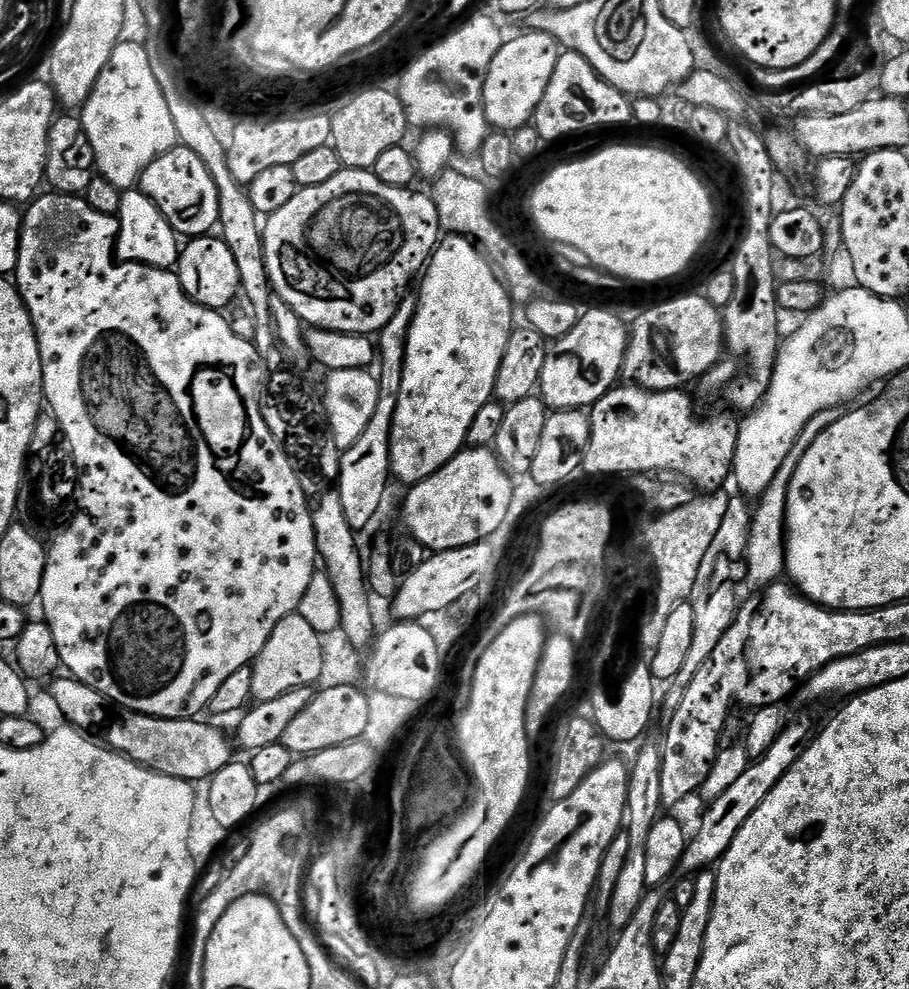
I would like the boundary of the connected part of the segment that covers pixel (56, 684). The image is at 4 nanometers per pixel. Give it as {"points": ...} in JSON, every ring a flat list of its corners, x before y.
{"points":[[68,674,53,679,51,684,50,694,58,702,65,721,71,727,99,738,112,751,121,752,135,764,152,772,189,782,207,782,214,774,218,774,218,770,222,770,222,766,233,763,234,744,229,733,227,736,222,729,207,724,204,718,167,720,147,716,122,706,106,694,94,690,94,686,86,686]]}

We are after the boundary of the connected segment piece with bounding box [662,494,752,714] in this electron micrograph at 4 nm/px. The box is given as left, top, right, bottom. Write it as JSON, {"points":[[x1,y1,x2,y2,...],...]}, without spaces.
{"points":[[738,494,733,495,718,534,712,539,706,554,703,555,702,564,698,569,698,578,690,597,690,603,694,610,694,639,690,646,686,662,682,665,682,670,678,670,678,674,674,674,674,678,667,685,668,693,665,696,663,693,662,708,664,704,665,713,671,714,676,712,678,706,682,706,682,698,686,694,686,686,690,686,690,682,694,682,694,674,698,674,698,670,702,670,704,663,710,659,710,654,714,654,718,642,722,642,722,638,726,638,726,630,730,630,730,626,736,621,736,613,740,611,740,605,742,603,740,583,742,585,745,583,747,574,747,546,751,536,749,528,752,525,751,509,751,505,745,497]]}

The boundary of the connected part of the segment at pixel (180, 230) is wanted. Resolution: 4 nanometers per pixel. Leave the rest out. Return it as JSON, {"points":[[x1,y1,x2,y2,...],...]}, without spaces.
{"points":[[177,146,150,162,140,176,138,188,157,204,158,210,181,237,206,236,219,225,218,186,206,163,193,150]]}

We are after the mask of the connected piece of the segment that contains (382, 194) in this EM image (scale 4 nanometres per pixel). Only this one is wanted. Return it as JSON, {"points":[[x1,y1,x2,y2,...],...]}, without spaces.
{"points":[[344,168,330,182,325,182,322,186,310,186,301,188,290,198,287,206,282,206,282,210,274,210,274,214,266,217,262,224,265,266,271,284,271,291,298,314,298,318,304,321,305,325,334,330,335,332,345,332,346,334,362,334,363,336,372,336,390,322,394,310,398,310,398,302,403,296,409,295,408,288,423,273,428,260,432,256,436,245,442,239,442,229,438,210,434,206,431,195,427,191,416,192,412,188,399,188,398,186,386,186,386,182,378,182,378,178,371,172,362,168]]}

